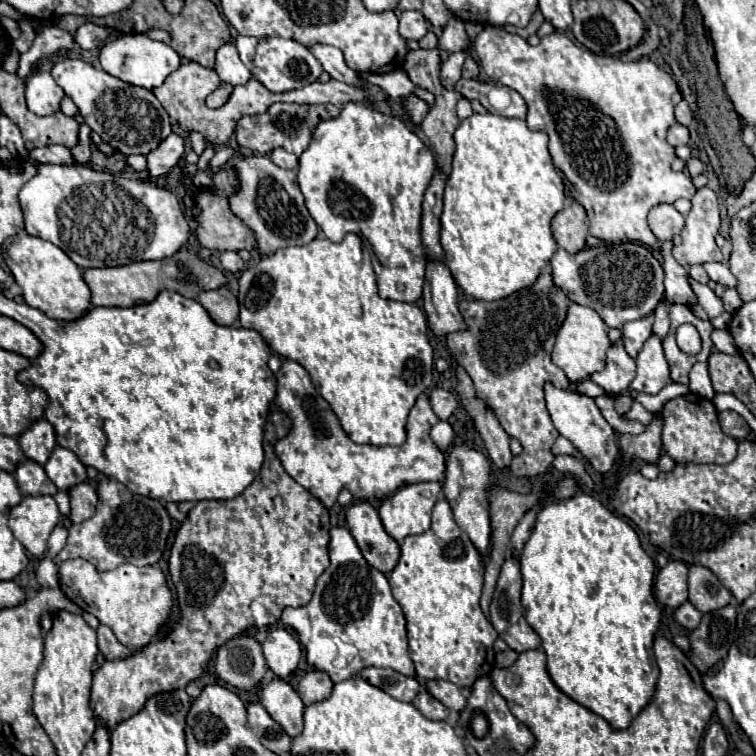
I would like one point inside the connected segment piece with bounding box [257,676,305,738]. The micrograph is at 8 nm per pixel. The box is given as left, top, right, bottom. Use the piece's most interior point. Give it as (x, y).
(284, 705)

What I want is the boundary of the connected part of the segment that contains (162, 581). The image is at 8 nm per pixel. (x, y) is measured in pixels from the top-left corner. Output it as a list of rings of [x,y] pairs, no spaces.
[[[73,558],[73,560],[65,560],[59,566],[59,586],[65,592],[67,598],[71,598],[81,610],[91,612],[97,616],[97,620],[105,626],[109,626],[115,636],[119,638],[121,644],[125,644],[129,650],[139,650],[141,646],[145,646],[147,642],[151,642],[151,638],[157,634],[159,626],[167,620],[173,598],[171,598],[171,590],[167,586],[167,578],[165,574],[157,568],[157,566],[133,566],[133,564],[121,564],[115,570],[109,572],[97,572],[87,560],[83,558]]]

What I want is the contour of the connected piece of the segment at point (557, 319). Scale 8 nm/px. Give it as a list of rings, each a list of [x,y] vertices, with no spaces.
[[[545,268],[533,286],[519,290],[509,298],[493,302],[461,300],[459,312],[467,328],[447,336],[449,350],[469,372],[477,396],[495,410],[505,432],[521,442],[523,450],[513,456],[509,466],[509,472],[517,478],[543,474],[555,458],[551,446],[559,438],[559,432],[545,408],[543,384],[569,382],[565,372],[551,362],[551,348],[555,334],[565,320],[567,302],[569,298],[553,284],[551,270]]]

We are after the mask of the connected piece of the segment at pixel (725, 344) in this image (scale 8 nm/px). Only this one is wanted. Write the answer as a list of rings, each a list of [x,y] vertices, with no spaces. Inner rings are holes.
[[[713,330],[711,338],[713,338],[713,344],[719,352],[725,352],[725,354],[735,354],[737,352],[737,348],[735,348],[727,330]]]

